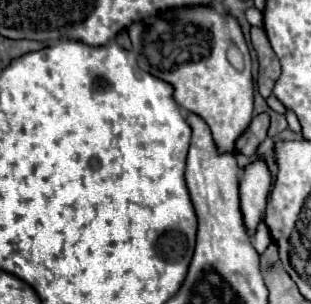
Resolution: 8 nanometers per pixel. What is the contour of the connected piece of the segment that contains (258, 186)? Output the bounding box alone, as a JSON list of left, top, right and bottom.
[239,161,271,237]

